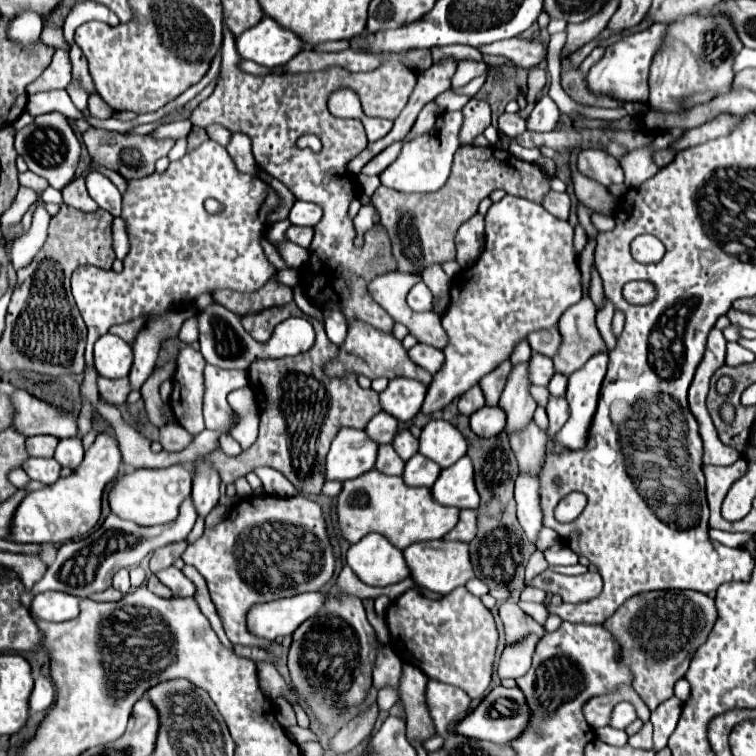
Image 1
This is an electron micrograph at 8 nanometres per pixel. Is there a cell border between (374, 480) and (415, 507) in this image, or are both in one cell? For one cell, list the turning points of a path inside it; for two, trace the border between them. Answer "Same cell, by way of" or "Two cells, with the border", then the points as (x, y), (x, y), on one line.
Same cell, by way of (393, 494), (413, 507)

